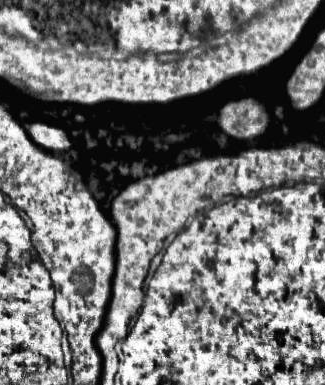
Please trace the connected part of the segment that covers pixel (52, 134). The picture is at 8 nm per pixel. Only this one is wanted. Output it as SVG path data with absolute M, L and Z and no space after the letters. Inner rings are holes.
M34 122L28 132L30 132L32 140L48 152L66 152L66 150L70 150L72 142L70 142L68 134L58 126L52 126L52 124L46 124L46 122Z

